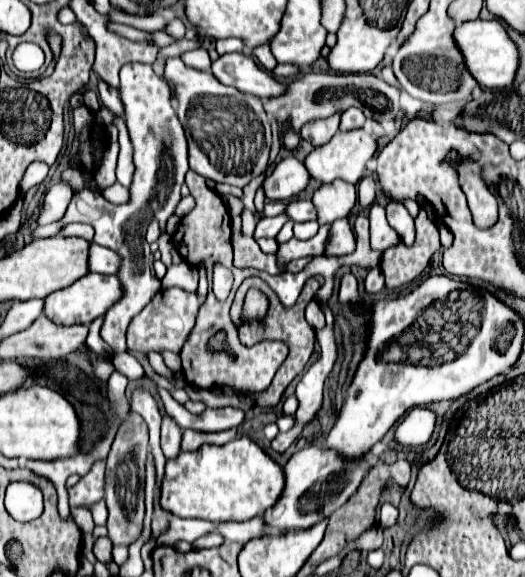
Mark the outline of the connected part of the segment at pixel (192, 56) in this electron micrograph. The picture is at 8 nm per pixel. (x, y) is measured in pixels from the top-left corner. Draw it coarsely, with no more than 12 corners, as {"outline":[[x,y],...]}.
{"outline":[[206,50],[184,52],[186,66],[210,70],[212,60]]}

